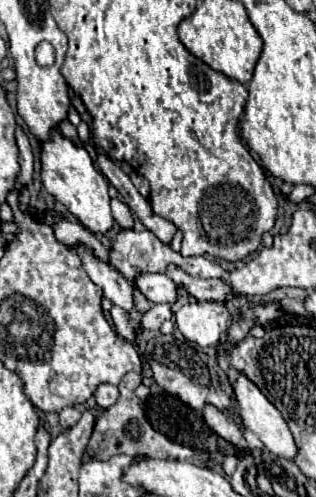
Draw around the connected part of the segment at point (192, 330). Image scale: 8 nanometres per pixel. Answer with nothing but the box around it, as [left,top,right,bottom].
[176,300,230,348]

